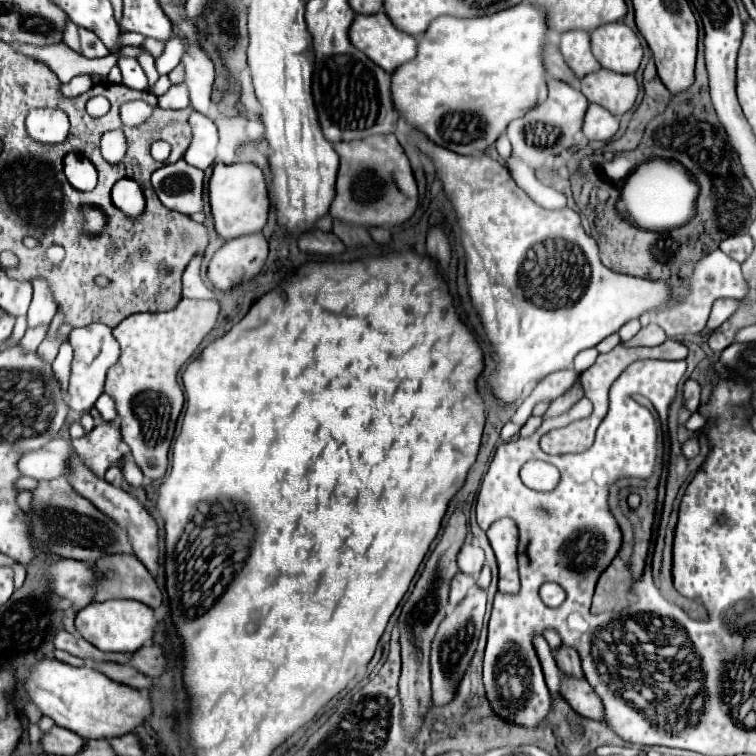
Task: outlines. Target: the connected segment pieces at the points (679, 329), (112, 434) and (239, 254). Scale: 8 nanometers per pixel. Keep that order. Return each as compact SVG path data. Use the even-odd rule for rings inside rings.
M717 249L697 261L693 275L689 277L687 293L683 297L679 297L677 301L673 301L669 307L659 309L653 317L653 321L667 333L669 339L675 339L675 337L681 337L687 333L701 333L705 329L705 323L707 323L711 305L715 299L721 299L721 297L743 299L747 293L749 293L749 283L743 277L741 263L737 263L735 259L727 257L723 251Z
M101 423L91 433L81 439L73 439L75 453L93 471L93 475L103 477L105 471L121 459L117 445L121 443L121 431L115 423Z
M251 233L227 241L209 263L209 281L213 287L227 291L253 279L265 265L267 251L269 243L263 233Z

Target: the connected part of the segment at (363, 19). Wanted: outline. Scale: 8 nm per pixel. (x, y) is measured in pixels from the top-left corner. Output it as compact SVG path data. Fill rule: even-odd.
M379 11L377 15L357 15L351 25L351 43L355 43L357 49L361 49L373 63L377 63L387 73L393 73L397 67L417 57L417 39L405 31L399 31L385 11Z

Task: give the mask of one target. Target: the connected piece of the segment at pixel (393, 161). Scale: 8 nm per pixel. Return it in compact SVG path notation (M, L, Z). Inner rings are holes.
M377 135L361 141L333 145L341 165L337 175L337 195L331 205L331 215L349 225L383 227L399 225L413 217L419 205L419 191L409 167L409 161L395 135Z

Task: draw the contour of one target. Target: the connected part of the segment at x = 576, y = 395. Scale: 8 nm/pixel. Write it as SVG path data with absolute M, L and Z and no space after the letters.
M577 379L577 383L575 383L563 397L557 397L557 399L551 403L551 407L547 409L547 413L543 415L543 419L553 419L553 417L563 415L563 413L569 411L581 397L583 397L583 391L581 391L581 383L579 383L579 379Z

